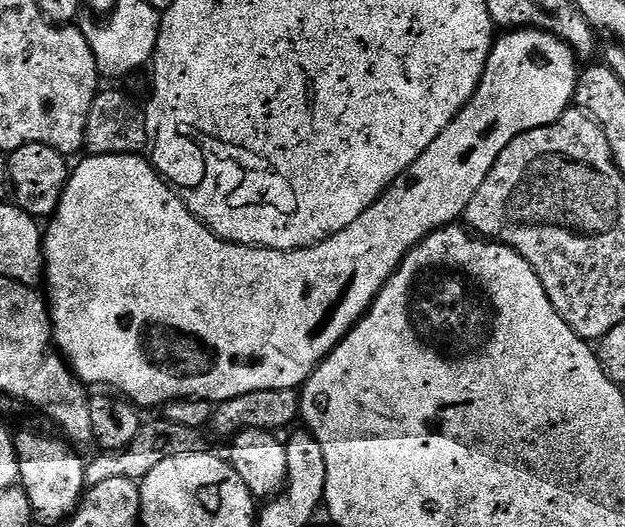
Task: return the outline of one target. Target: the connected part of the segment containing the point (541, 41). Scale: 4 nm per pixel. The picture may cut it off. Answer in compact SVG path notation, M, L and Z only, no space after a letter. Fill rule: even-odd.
M527 27L503 32L490 49L486 70L474 98L458 112L452 123L448 123L448 127L444 127L444 131L430 144L428 151L424 151L424 155L420 155L420 159L416 159L416 163L412 163L408 171L400 174L378 201L372 203L372 207L368 207L368 211L364 211L360 219L356 219L356 223L324 239L319 245L309 245L306 249L259 249L252 245L234 245L231 241L224 241L191 213L170 182L158 174L157 169L145 156L133 153L83 156L81 158L83 161L73 166L68 183L64 187L64 195L58 204L58 212L49 218L47 225L50 226L45 226L44 229L44 285L50 288L48 308L50 324L54 331L54 344L58 352L66 358L74 371L74 376L83 385L105 387L125 397L127 401L133 401L146 411L153 405L165 407L171 401L193 399L219 403L248 395L249 392L273 389L297 390L305 385L314 369L338 346L338 342L349 335L355 323L378 298L390 276L398 270L398 265L407 253L415 249L435 229L453 225L465 214L468 203L472 203L472 195L476 195L476 191L480 191L480 183L488 179L500 151L504 151L504 147L508 147L508 143L512 143L512 139L516 139L520 134L552 124L571 108L579 72L580 61L574 50L565 45L560 38L553 37L543 29Z

